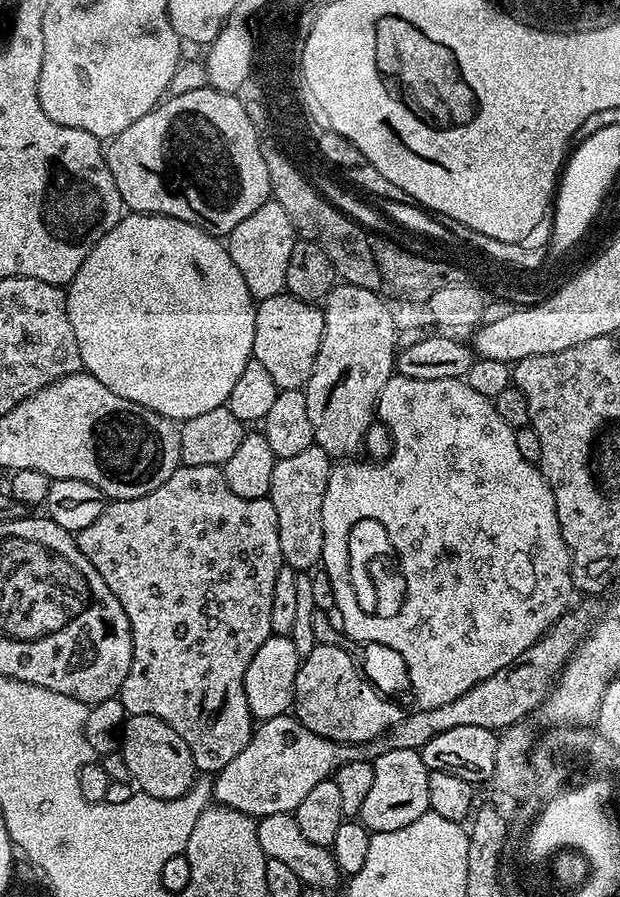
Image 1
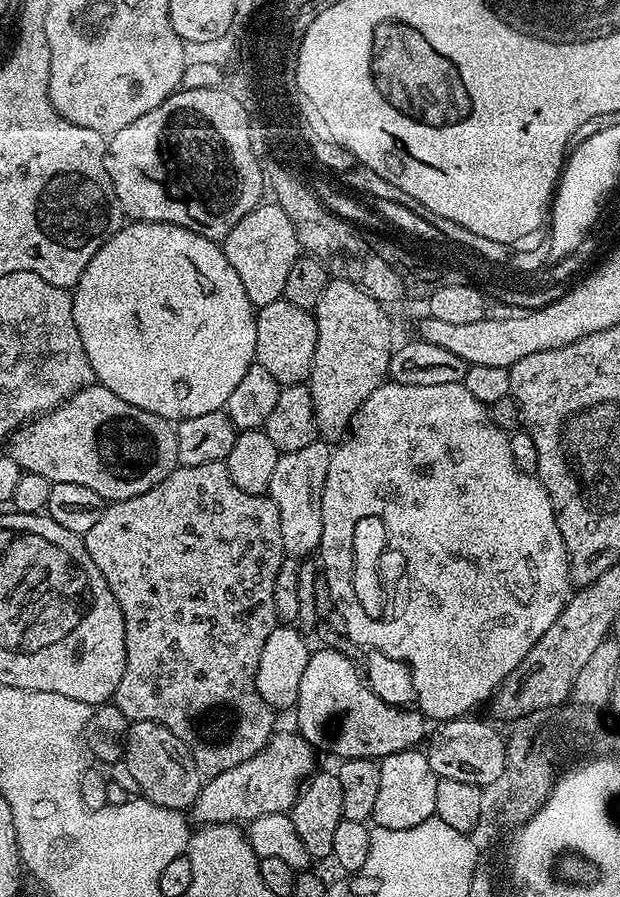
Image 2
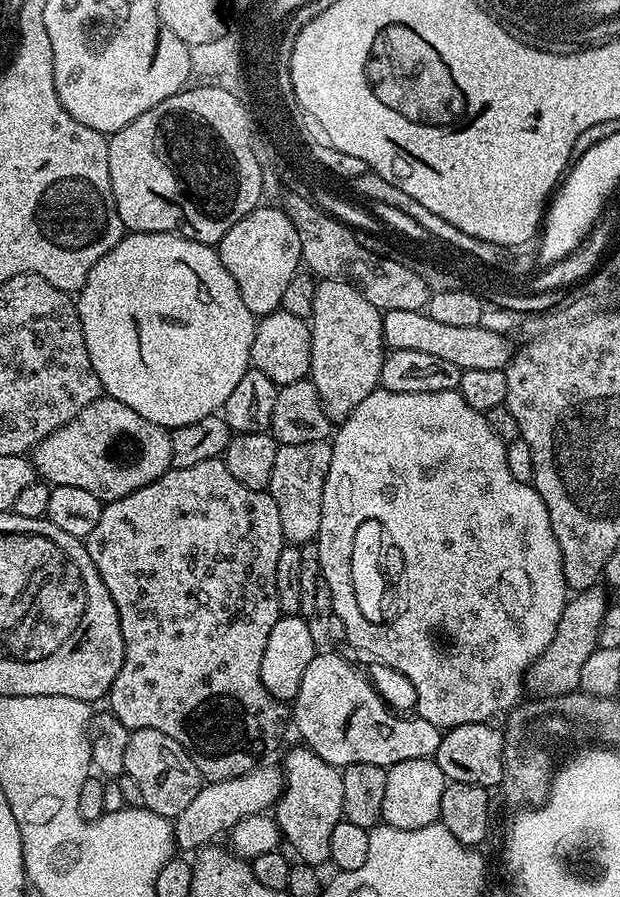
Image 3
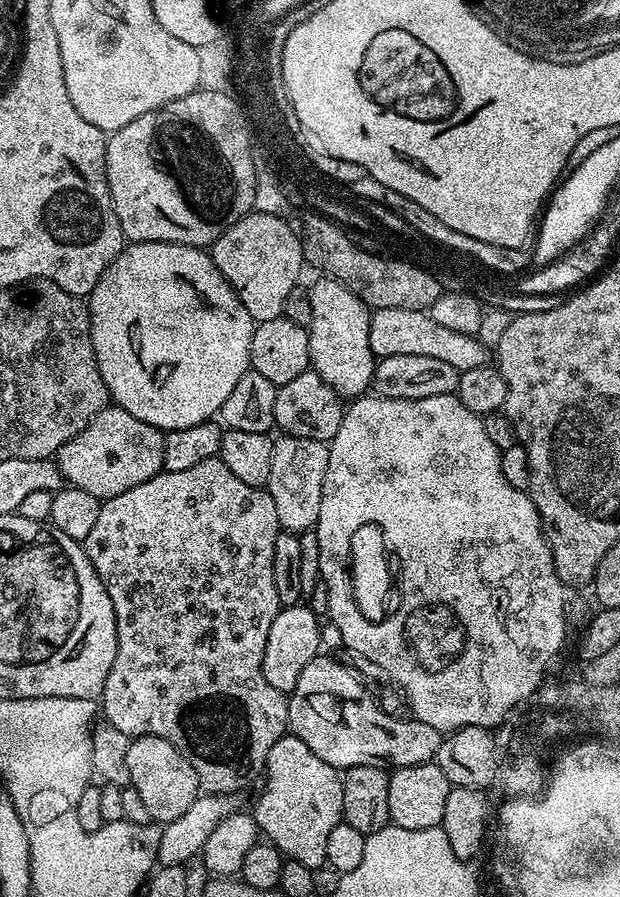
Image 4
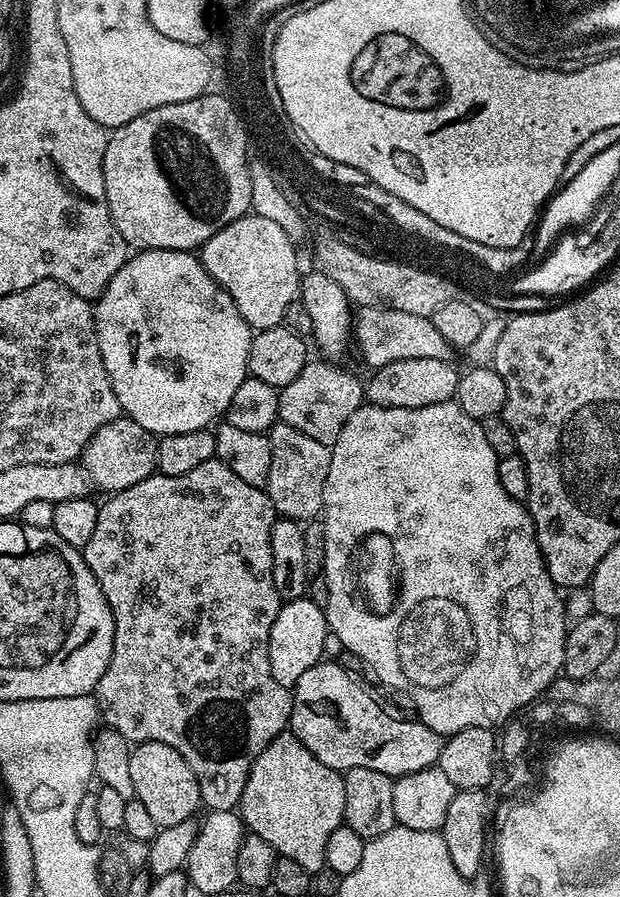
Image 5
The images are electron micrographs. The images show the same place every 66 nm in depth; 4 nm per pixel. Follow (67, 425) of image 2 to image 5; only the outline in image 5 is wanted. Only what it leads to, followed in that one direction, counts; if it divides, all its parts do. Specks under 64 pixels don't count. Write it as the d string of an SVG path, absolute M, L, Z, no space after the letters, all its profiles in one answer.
M122 414L116 420L104 424L94 434L94 438L90 438L82 453L83 472L104 494L121 492L156 472L157 443L157 437Z

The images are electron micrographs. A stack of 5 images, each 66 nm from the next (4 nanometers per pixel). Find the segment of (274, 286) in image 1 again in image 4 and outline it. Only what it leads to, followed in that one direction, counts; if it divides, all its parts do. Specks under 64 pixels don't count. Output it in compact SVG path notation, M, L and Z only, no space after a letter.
M257 212L243 216L234 226L210 245L210 255L214 266L230 282L238 294L242 306L251 314L253 321L273 320L284 315L286 298L297 291L296 279L300 267L305 267L304 248L300 244L297 229L291 228L284 216Z

